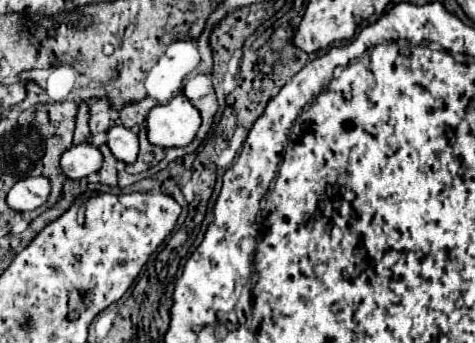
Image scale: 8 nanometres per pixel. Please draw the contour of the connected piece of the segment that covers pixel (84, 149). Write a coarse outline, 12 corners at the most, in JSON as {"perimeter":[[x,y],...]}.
{"perimeter":[[91,143],[73,145],[61,155],[69,179],[99,171],[103,155]]}

